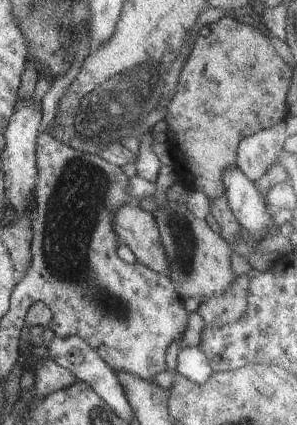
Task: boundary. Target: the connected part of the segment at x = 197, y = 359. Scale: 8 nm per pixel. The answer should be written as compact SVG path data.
M198 346L180 347L175 361L175 370L197 384L201 384L213 372Z

